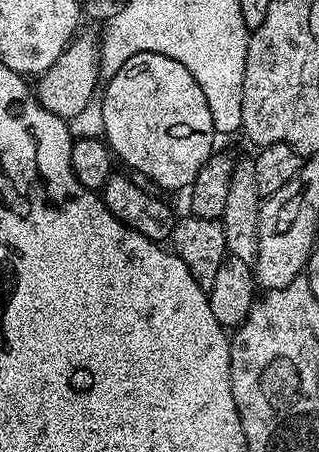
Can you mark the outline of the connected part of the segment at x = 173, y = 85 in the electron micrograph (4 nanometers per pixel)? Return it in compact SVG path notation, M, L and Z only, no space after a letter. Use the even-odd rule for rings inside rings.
M137 52L137 56L129 56L129 60L125 60L125 64L121 64L121 68L117 68L117 72L110 75L106 82L101 90L102 137L111 147L112 155L118 161L120 158L128 171L143 173L149 181L168 192L186 191L216 149L217 131L209 100L205 100L205 92L201 92L201 84L193 80L185 64L177 64L177 60L157 52Z

